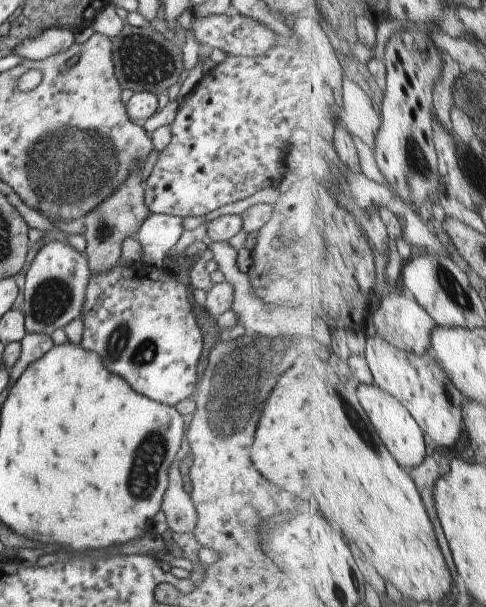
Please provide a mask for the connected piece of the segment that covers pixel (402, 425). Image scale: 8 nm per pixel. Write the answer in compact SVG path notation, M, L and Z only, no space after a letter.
M360 384L358 397L391 453L394 453L398 462L406 470L409 470L409 473L429 457L427 443L425 443L425 430L420 426L407 405L397 396L386 392L380 385Z

